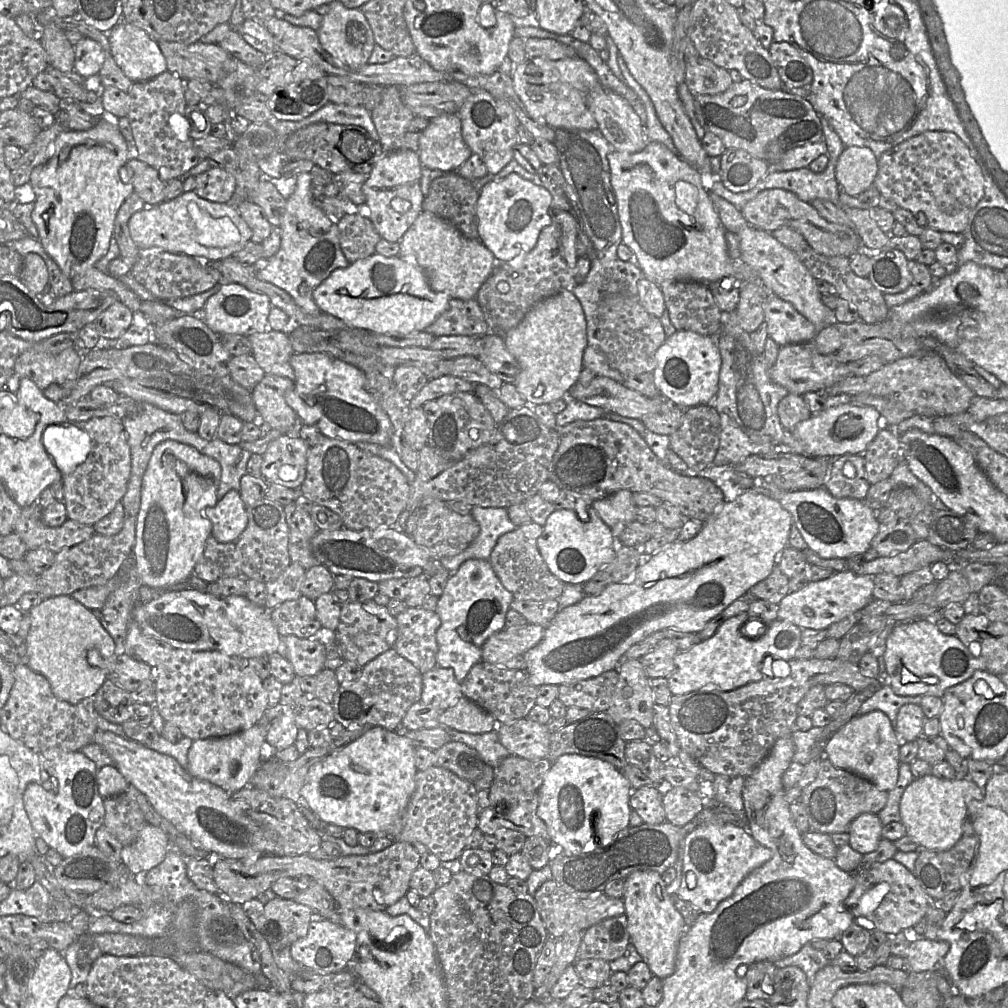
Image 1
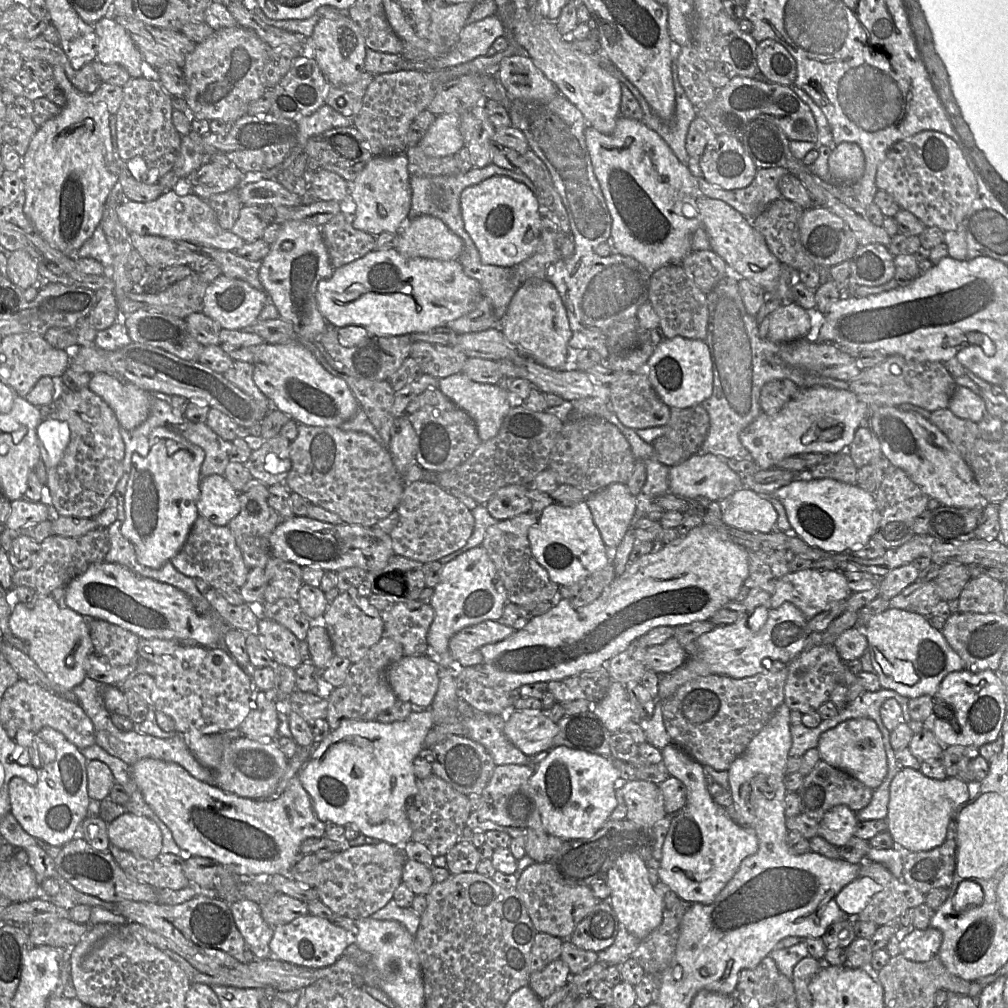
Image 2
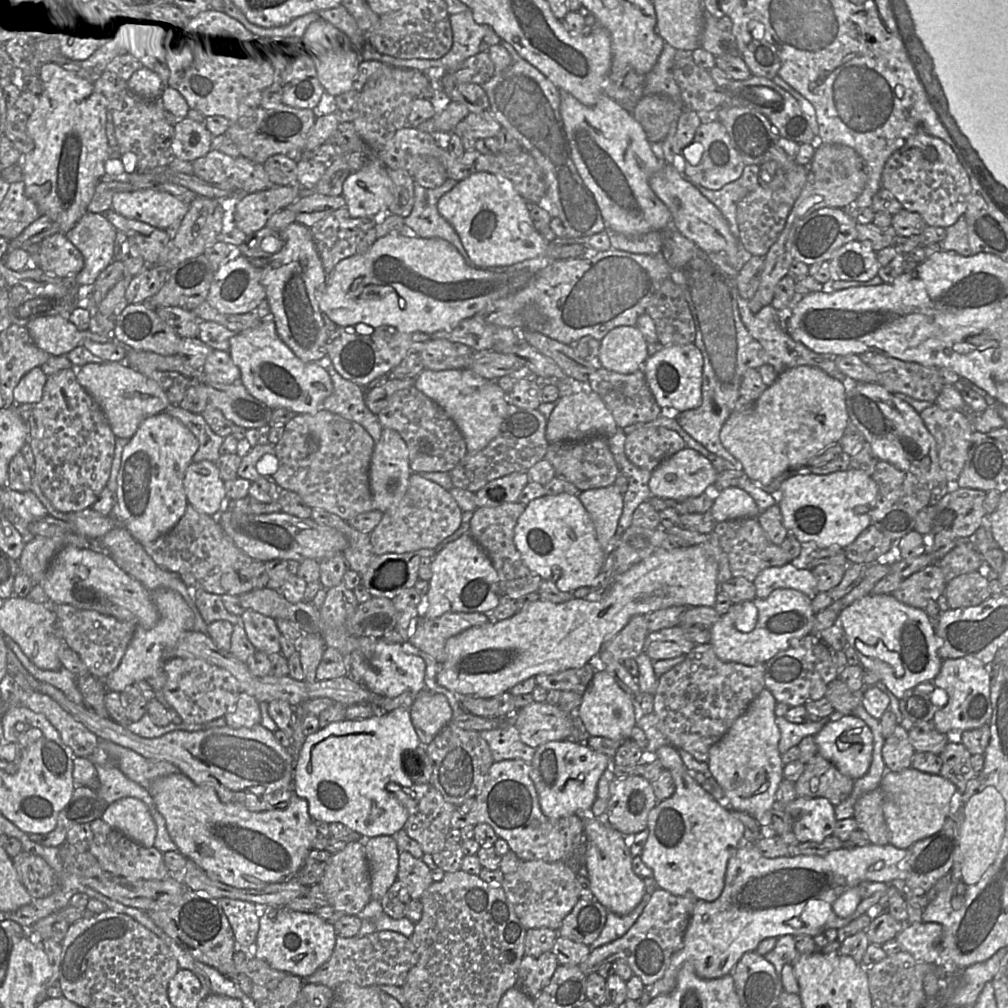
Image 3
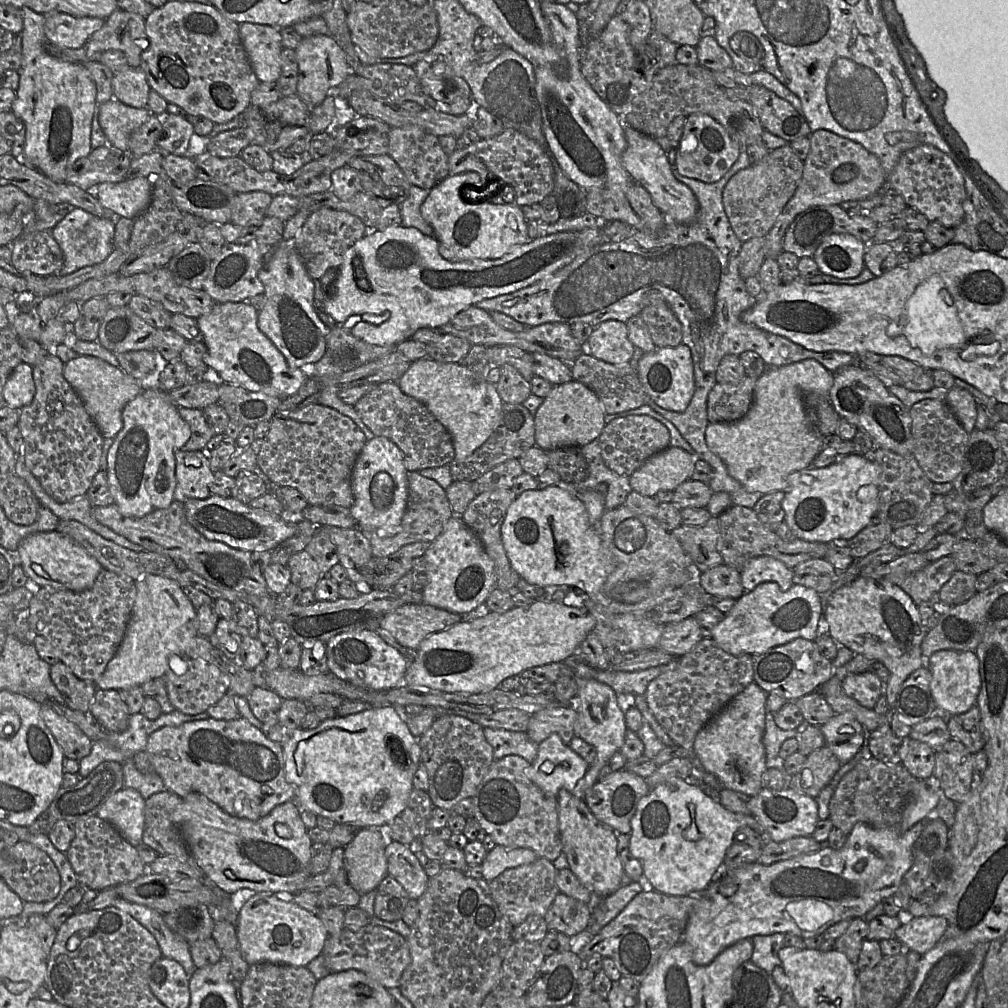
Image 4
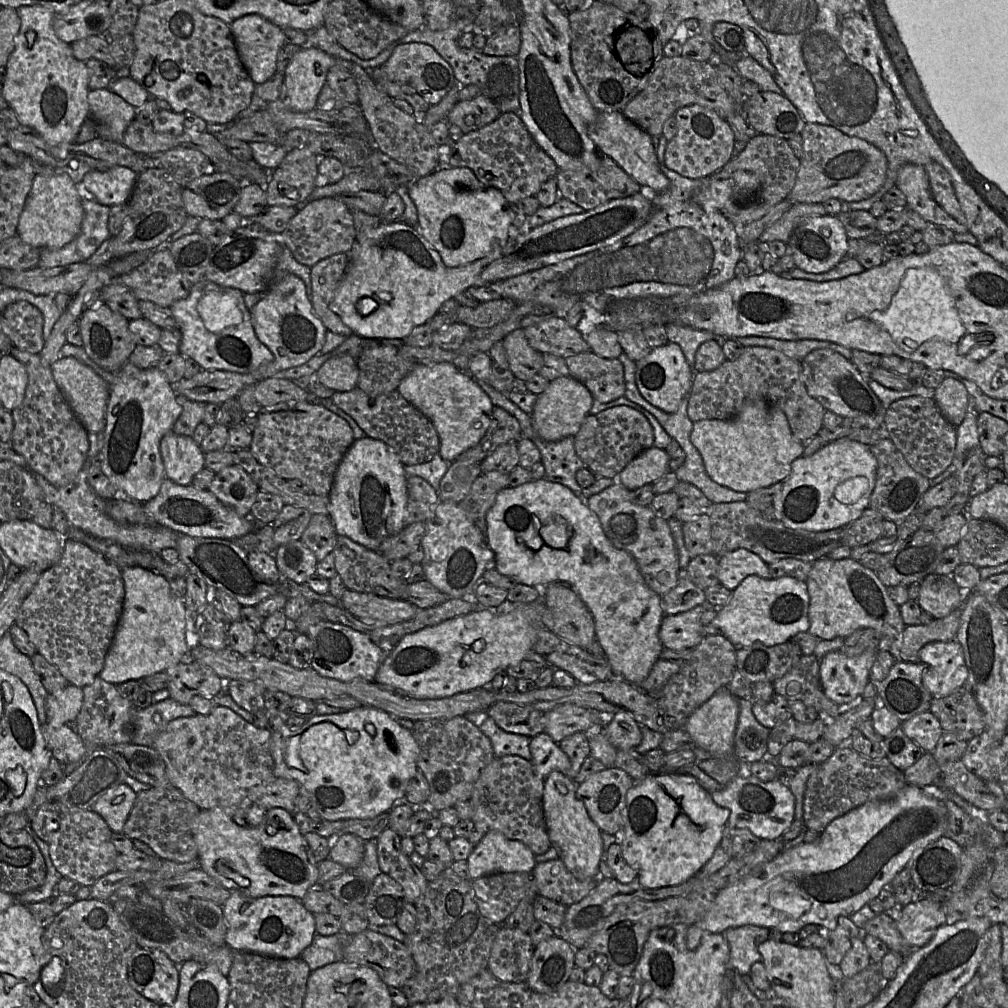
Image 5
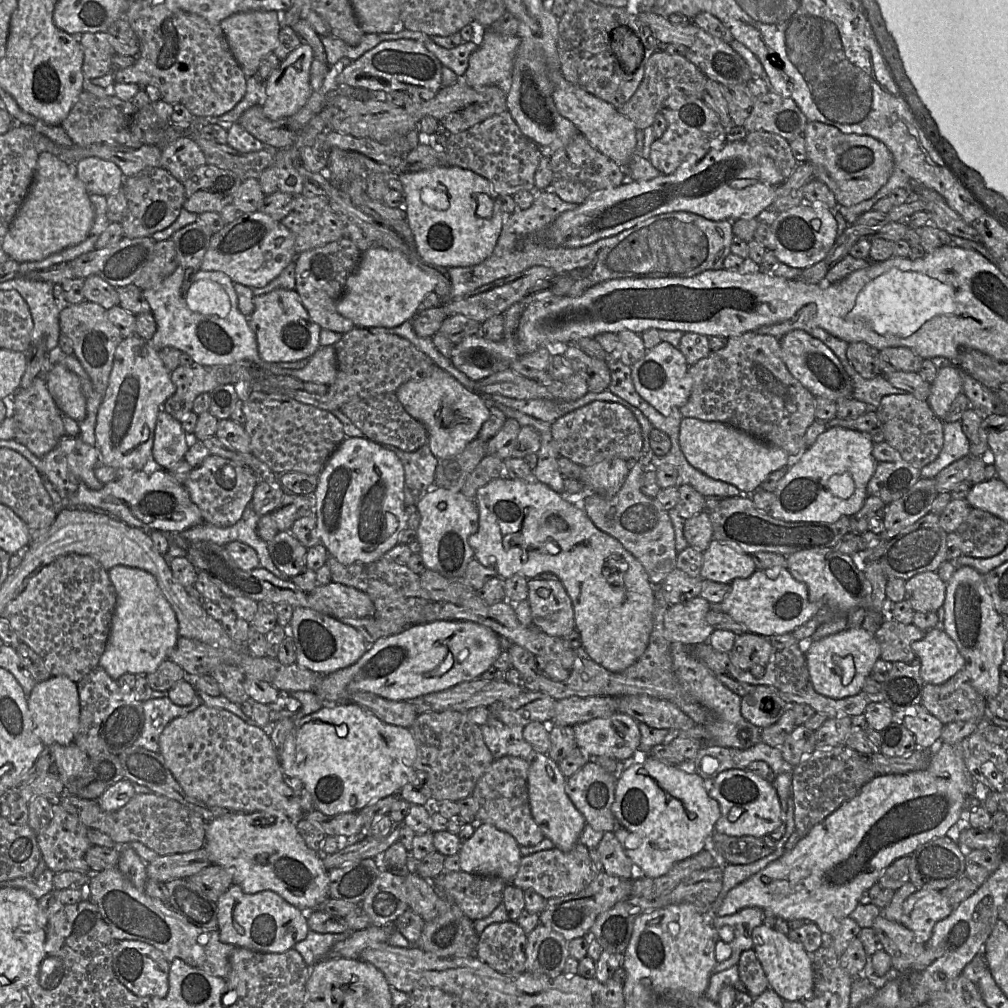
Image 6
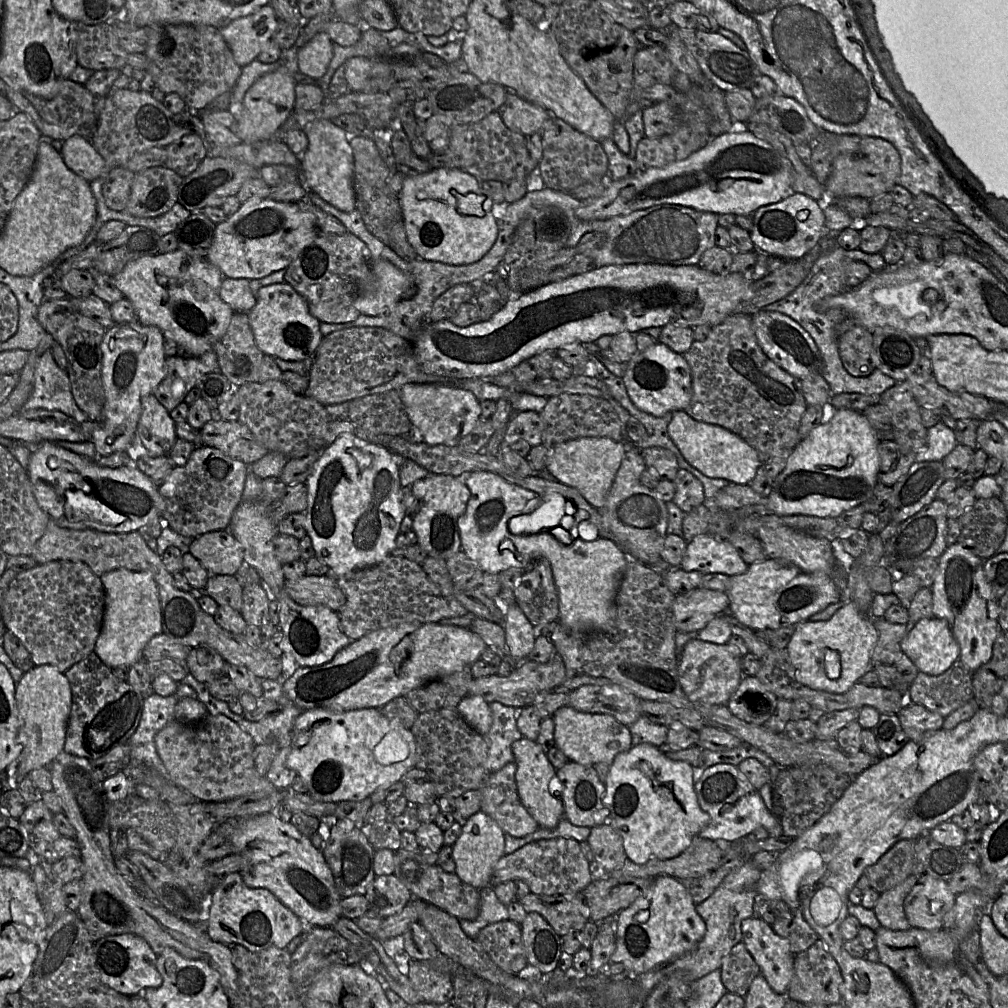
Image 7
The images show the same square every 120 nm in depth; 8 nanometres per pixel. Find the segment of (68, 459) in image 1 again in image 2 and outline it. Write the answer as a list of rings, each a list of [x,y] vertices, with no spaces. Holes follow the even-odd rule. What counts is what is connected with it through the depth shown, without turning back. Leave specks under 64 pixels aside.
[[[44,418],[37,427],[40,460],[47,469],[56,467],[61,461],[70,440],[70,429],[66,422]]]

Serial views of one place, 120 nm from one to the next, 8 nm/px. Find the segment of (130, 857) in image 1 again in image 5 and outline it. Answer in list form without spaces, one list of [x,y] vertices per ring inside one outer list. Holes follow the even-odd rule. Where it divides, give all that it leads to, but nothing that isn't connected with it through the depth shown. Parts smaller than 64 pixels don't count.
[[[123,782],[101,796],[92,810],[105,820],[113,833],[122,833],[136,797],[137,793]]]

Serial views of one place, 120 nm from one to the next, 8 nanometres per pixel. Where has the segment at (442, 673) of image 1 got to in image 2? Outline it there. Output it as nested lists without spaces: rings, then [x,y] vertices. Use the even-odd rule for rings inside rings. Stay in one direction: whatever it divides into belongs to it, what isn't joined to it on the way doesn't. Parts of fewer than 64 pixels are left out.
[[[427,655],[403,656],[388,667],[386,679],[399,701],[429,709],[439,686],[440,670]]]

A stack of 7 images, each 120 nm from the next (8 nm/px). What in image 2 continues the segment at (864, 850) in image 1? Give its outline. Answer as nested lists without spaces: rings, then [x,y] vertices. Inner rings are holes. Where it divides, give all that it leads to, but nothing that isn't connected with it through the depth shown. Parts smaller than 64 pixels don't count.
[[[845,805],[834,806],[820,821],[820,837],[837,846],[845,846],[854,836],[859,819]]]

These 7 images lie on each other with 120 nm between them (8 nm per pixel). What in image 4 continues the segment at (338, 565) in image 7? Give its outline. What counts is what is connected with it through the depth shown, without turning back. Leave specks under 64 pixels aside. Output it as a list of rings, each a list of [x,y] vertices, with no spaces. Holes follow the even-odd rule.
[[[376,436],[366,442],[352,471],[352,489],[354,503],[350,510],[358,528],[363,532],[375,531],[379,536],[394,535],[399,532],[408,503],[408,471],[403,453],[394,442],[383,436]]]

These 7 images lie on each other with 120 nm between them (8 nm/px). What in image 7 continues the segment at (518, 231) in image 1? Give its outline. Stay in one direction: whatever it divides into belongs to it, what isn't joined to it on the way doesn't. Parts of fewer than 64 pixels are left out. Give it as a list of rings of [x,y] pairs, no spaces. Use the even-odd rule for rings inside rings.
[[[438,168],[405,176],[400,203],[408,241],[420,259],[449,265],[472,264],[483,258],[496,241],[498,227],[497,219],[492,214],[494,201],[485,194],[475,176],[460,168]]]

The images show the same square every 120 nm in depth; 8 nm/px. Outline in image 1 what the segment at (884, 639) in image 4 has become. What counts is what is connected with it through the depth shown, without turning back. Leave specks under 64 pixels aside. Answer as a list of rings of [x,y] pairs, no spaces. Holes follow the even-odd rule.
[[[920,620],[896,623],[889,631],[885,640],[883,657],[878,657],[881,685],[889,685],[899,696],[936,696],[942,698],[945,691],[970,678],[977,670],[985,670],[982,657],[975,657],[956,635],[940,632],[935,624]]]

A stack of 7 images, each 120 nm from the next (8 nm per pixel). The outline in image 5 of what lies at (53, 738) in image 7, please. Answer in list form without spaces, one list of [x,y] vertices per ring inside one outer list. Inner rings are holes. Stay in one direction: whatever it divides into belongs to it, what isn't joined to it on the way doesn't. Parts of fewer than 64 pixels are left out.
[[[69,684],[63,690],[49,694],[45,702],[46,724],[52,728],[73,725],[83,703],[83,691]]]

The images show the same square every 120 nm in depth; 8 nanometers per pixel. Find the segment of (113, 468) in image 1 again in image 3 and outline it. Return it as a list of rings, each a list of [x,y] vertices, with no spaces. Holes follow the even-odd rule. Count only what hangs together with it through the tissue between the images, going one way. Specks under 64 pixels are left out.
[[[76,368],[60,370],[47,377],[41,400],[35,404],[26,422],[29,428],[31,451],[34,455],[33,475],[52,506],[63,513],[80,512],[91,508],[110,477],[116,437],[92,396],[78,383]]]

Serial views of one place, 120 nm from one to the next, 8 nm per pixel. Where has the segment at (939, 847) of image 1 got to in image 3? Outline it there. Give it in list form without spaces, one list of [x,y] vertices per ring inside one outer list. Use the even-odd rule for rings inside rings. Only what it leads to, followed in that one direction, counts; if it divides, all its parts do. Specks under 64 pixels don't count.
[[[913,768],[896,772],[887,771],[881,780],[880,788],[884,796],[883,812],[889,830],[889,842],[899,849],[909,849],[915,842],[939,832],[945,819],[950,815],[952,797],[958,797],[960,801],[963,795],[958,792],[957,787],[950,780],[940,774],[924,773]]]

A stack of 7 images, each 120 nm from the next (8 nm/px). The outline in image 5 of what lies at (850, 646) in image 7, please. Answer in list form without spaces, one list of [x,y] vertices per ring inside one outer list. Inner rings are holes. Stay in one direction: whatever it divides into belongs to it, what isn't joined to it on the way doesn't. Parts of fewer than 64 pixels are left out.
[[[865,650],[858,656],[849,657],[842,651],[827,653],[820,660],[820,681],[828,699],[838,705],[853,704],[859,701],[865,686],[870,681],[869,669],[878,650]]]

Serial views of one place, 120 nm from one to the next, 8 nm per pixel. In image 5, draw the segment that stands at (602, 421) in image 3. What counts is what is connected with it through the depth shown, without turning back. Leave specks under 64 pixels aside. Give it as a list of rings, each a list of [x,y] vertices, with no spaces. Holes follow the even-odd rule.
[[[568,376],[551,381],[547,389],[537,396],[532,413],[532,423],[536,434],[547,442],[556,442],[574,437],[585,418],[590,414],[594,398],[590,391],[578,380]]]

